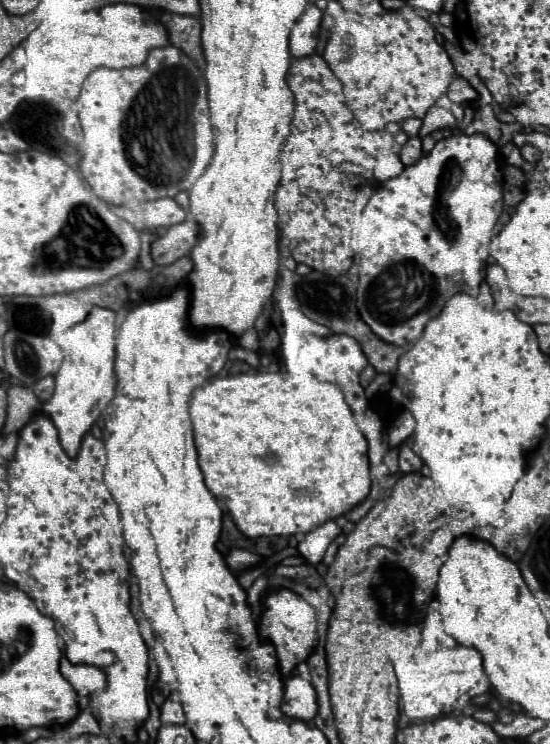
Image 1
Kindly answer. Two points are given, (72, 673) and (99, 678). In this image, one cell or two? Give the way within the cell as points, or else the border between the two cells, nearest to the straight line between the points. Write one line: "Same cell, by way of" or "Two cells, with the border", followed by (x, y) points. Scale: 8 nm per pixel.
Same cell, by way of (85, 682)

